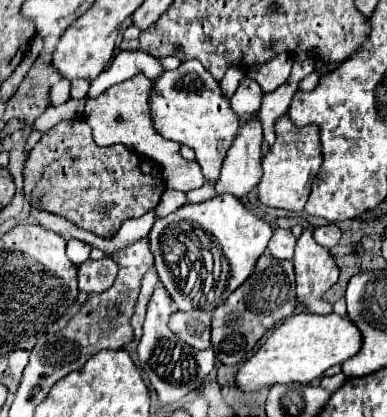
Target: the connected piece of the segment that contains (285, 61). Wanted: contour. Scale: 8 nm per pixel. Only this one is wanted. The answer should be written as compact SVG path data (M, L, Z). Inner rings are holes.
M277 55L269 63L263 63L261 67L249 67L247 77L255 79L263 91L273 91L277 85L285 83L291 75L291 55Z

